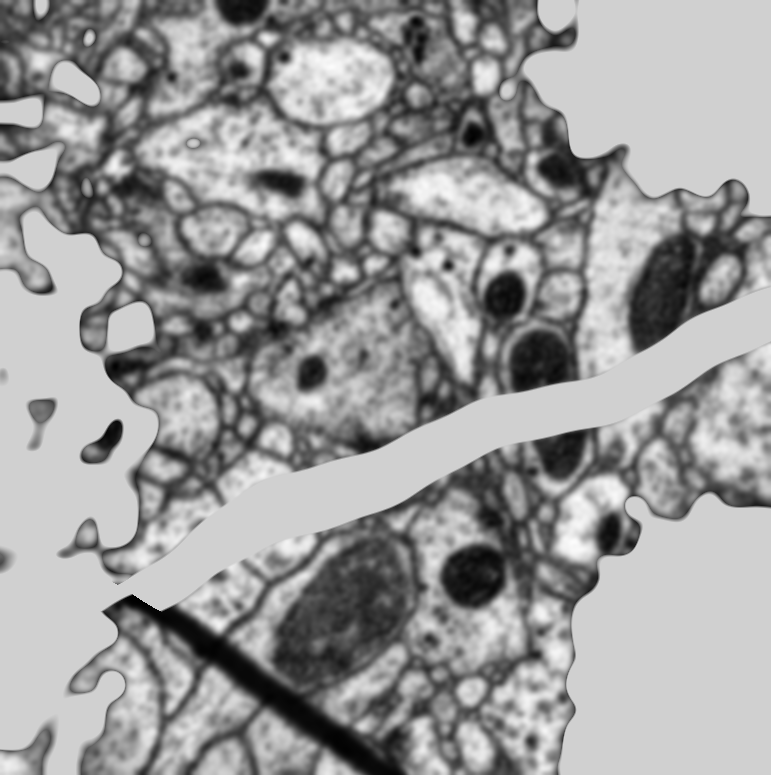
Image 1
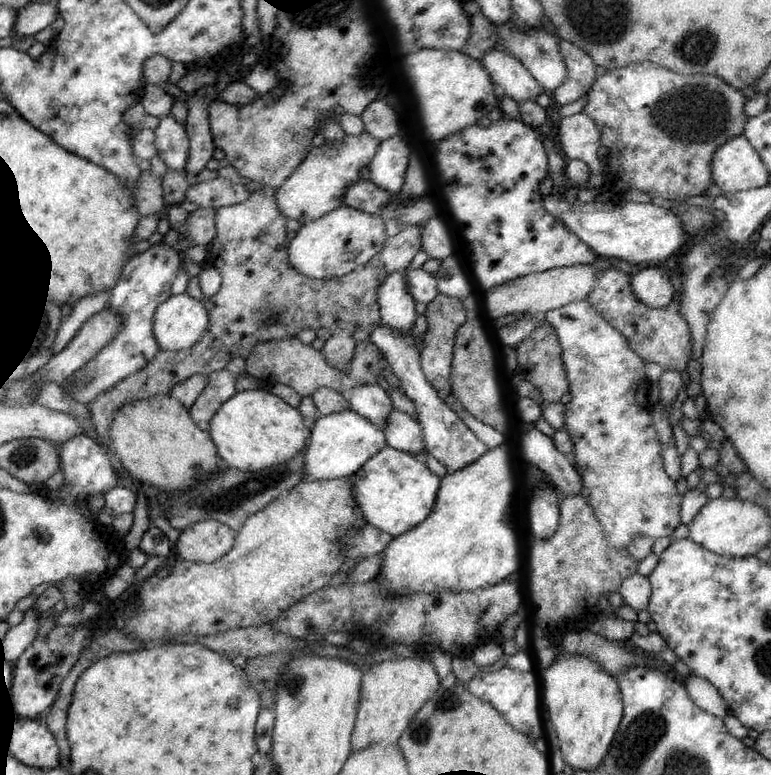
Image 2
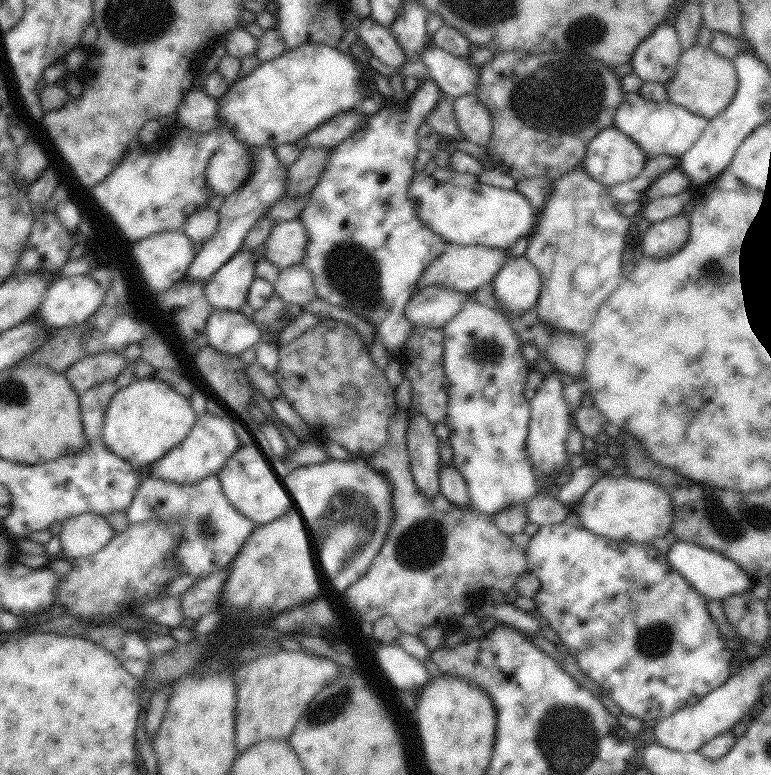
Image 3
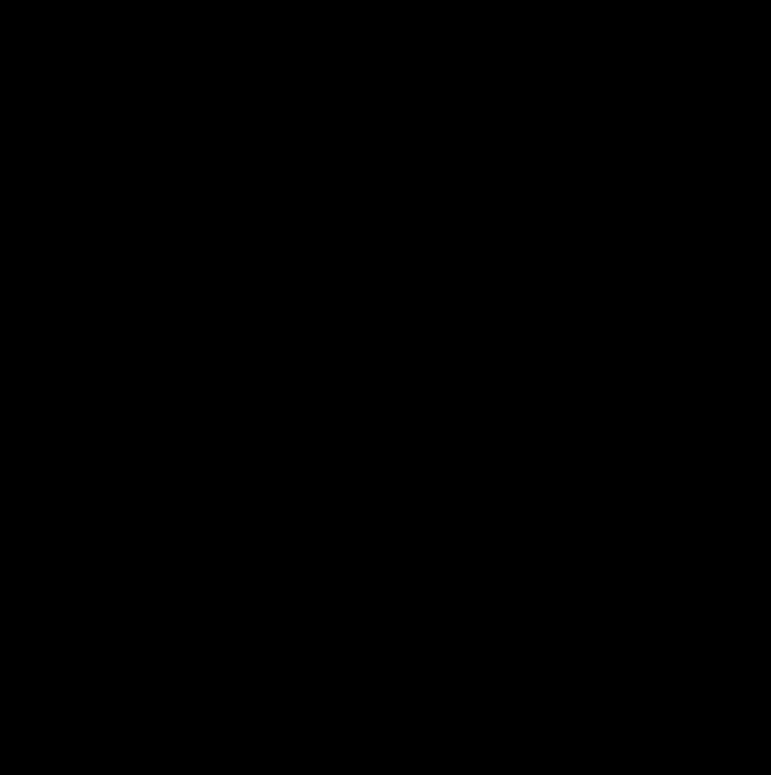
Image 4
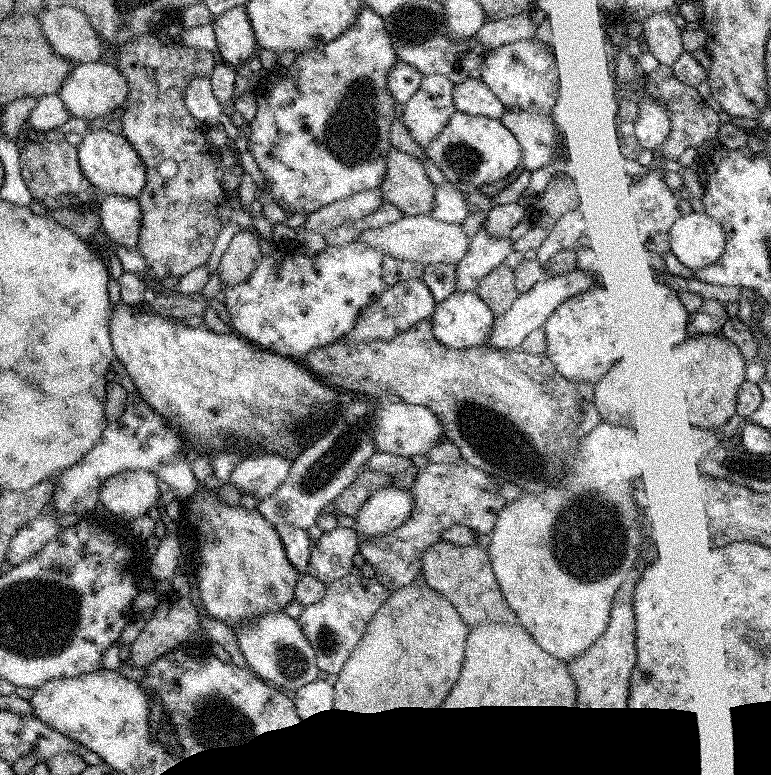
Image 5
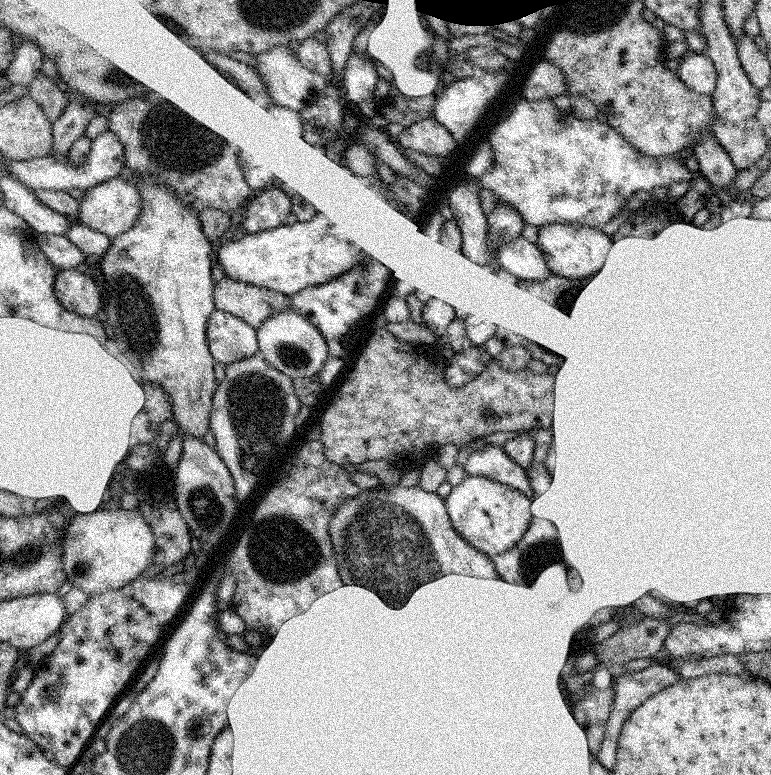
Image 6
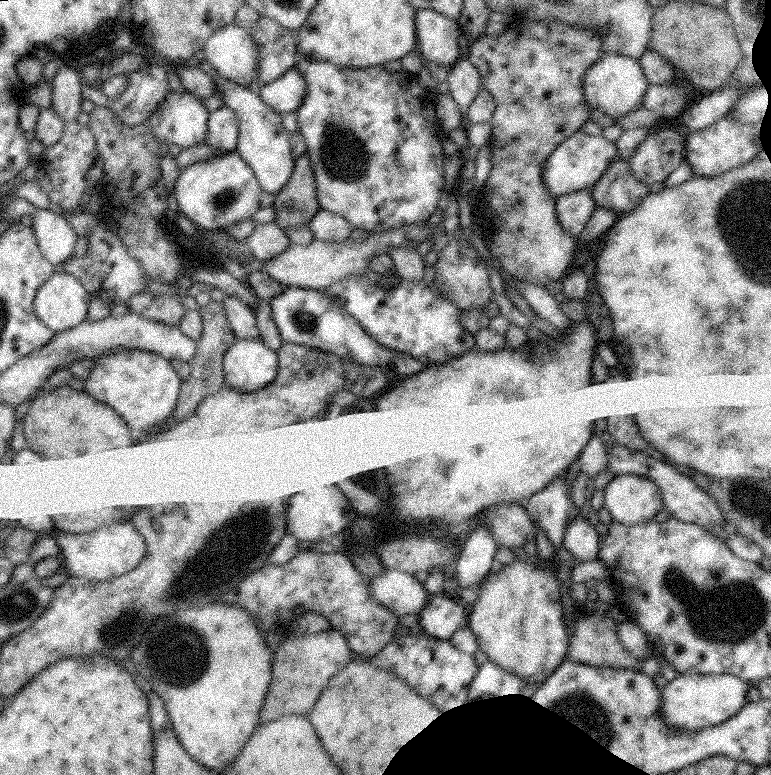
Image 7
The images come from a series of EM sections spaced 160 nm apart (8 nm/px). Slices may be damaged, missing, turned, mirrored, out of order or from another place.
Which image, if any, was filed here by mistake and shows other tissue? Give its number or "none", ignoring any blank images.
none

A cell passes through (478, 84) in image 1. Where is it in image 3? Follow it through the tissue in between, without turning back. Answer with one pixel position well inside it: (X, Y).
(409, 26)

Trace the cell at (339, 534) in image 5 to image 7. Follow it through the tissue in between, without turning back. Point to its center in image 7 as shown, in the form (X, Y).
(441, 618)

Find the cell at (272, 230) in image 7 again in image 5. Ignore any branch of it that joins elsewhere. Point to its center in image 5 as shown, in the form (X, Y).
(449, 206)

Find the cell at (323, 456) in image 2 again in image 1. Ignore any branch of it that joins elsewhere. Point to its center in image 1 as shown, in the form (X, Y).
(165, 469)

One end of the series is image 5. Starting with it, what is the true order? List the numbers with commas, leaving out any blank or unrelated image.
5, 7, 2, 3, 6, 1

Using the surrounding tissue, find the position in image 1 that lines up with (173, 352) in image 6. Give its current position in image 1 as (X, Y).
(620, 318)

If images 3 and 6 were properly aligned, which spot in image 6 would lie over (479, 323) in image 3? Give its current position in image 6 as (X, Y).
(261, 369)

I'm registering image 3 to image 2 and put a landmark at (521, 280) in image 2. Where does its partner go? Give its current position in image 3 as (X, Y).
(400, 271)

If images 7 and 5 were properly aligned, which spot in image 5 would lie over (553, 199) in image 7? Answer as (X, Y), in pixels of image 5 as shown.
(147, 203)

